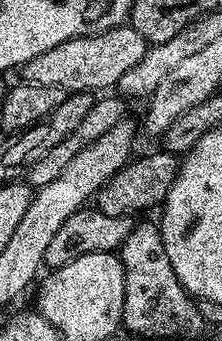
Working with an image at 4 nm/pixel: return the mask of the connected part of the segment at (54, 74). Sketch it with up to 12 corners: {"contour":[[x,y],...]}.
{"contour":[[125,23],[23,65],[30,85],[108,91],[149,48]]}

